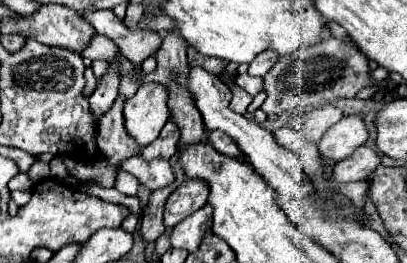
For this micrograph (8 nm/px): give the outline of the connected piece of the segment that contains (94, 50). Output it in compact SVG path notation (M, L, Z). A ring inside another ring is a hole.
M95 34L95 38L91 38L91 42L87 42L87 46L83 48L83 58L91 58L91 60L111 60L115 56L115 50L117 46L105 38L105 36L99 36Z

